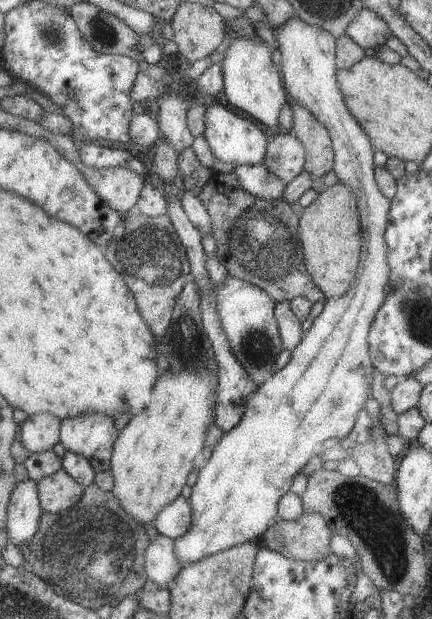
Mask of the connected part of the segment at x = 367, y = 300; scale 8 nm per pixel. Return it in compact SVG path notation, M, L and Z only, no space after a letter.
M294 16L274 28L275 43L281 56L281 70L284 88L288 97L307 108L315 119L328 131L333 150L333 171L338 182L348 185L355 196L361 245L358 266L347 291L339 297L325 300L323 309L313 319L310 328L301 336L291 350L289 361L280 370L273 372L268 380L255 387L255 391L245 401L242 418L213 446L211 456L197 472L197 479L187 498L191 508L190 526L182 536L175 538L174 554L180 569L201 558L216 554L224 549L238 546L262 536L277 518L277 502L290 488L290 480L314 456L323 441L329 438L345 439L351 436L354 419L364 401L369 398L370 380L374 374L367 347L367 332L375 312L385 299L389 266L387 246L384 240L385 224L390 201L379 191L374 178L372 164L373 148L365 132L350 116L344 104L342 93L335 79L335 38L314 25L304 24Z

